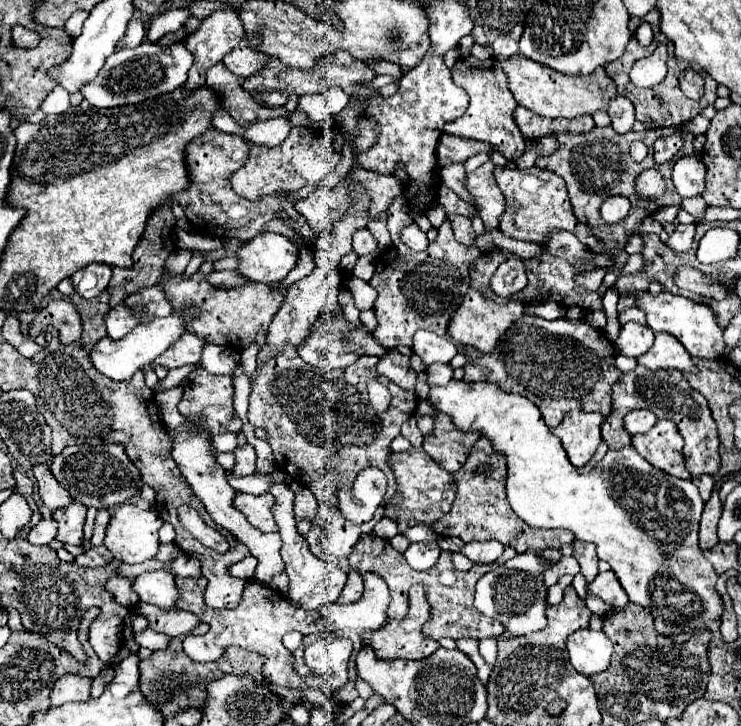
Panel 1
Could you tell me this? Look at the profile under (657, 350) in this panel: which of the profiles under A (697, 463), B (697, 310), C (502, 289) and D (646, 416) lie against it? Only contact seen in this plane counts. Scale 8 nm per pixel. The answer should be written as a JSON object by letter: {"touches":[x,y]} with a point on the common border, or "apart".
{"A":{"touches":[660,369]},"B":{"touches":[678,341]},"C":"apart","D":"apart"}

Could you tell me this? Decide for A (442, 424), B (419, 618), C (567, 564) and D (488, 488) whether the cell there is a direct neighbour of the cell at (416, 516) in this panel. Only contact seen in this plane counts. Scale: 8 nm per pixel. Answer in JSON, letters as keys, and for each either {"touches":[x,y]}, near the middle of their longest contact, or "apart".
{"A":{"touches":[436,461]},"B":"apart","C":"apart","D":{"touches":[452,502]}}

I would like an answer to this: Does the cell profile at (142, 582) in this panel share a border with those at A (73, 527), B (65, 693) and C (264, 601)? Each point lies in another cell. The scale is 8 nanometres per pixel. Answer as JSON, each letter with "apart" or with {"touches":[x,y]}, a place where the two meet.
{"A":"apart","B":"apart","C":{"touches":[178,589]}}

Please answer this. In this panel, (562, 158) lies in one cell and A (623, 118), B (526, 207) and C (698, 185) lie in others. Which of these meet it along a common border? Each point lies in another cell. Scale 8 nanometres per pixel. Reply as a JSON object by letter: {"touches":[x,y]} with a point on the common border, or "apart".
{"A":{"touches":[619,133]},"B":{"touches":[570,202]},"C":{"touches":[673,183]}}

